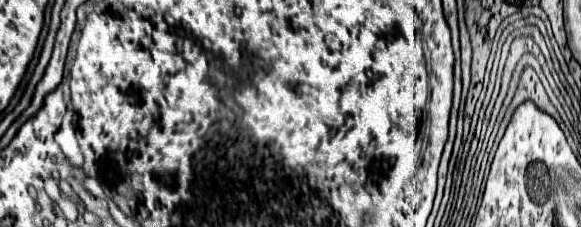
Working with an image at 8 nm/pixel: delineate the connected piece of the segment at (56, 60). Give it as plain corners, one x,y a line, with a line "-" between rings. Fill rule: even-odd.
55,39
55,45
53,45
53,53
51,53
51,59
45,67
45,73
41,77
41,81
37,83
35,87
35,95
29,103
29,113
37,113
37,109
43,105
43,97
47,93
51,93
59,83
61,83
61,77
63,77
63,63
65,63
65,55
67,55
67,45
69,41
63,41
63,39

